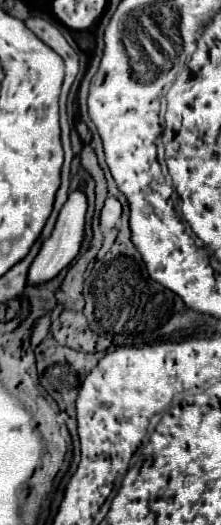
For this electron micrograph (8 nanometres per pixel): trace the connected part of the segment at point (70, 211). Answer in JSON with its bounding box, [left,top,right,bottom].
[29,190,87,284]

